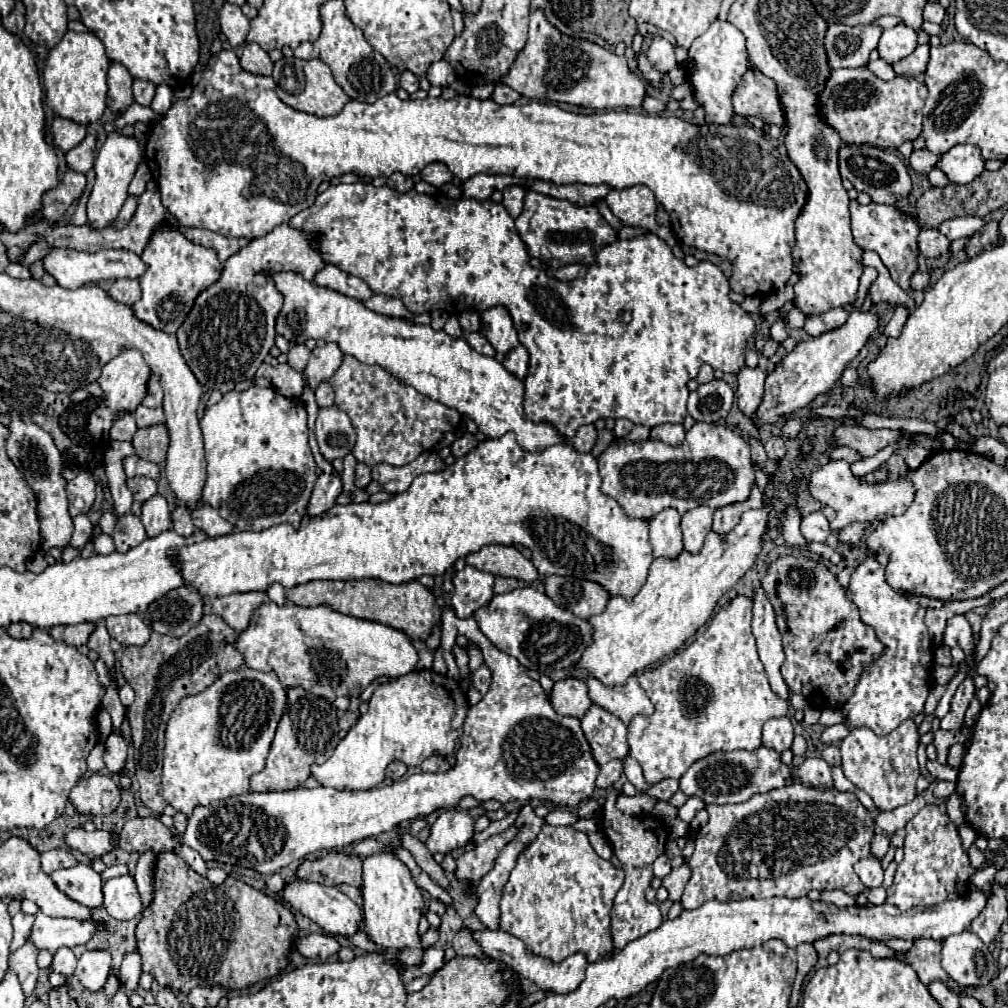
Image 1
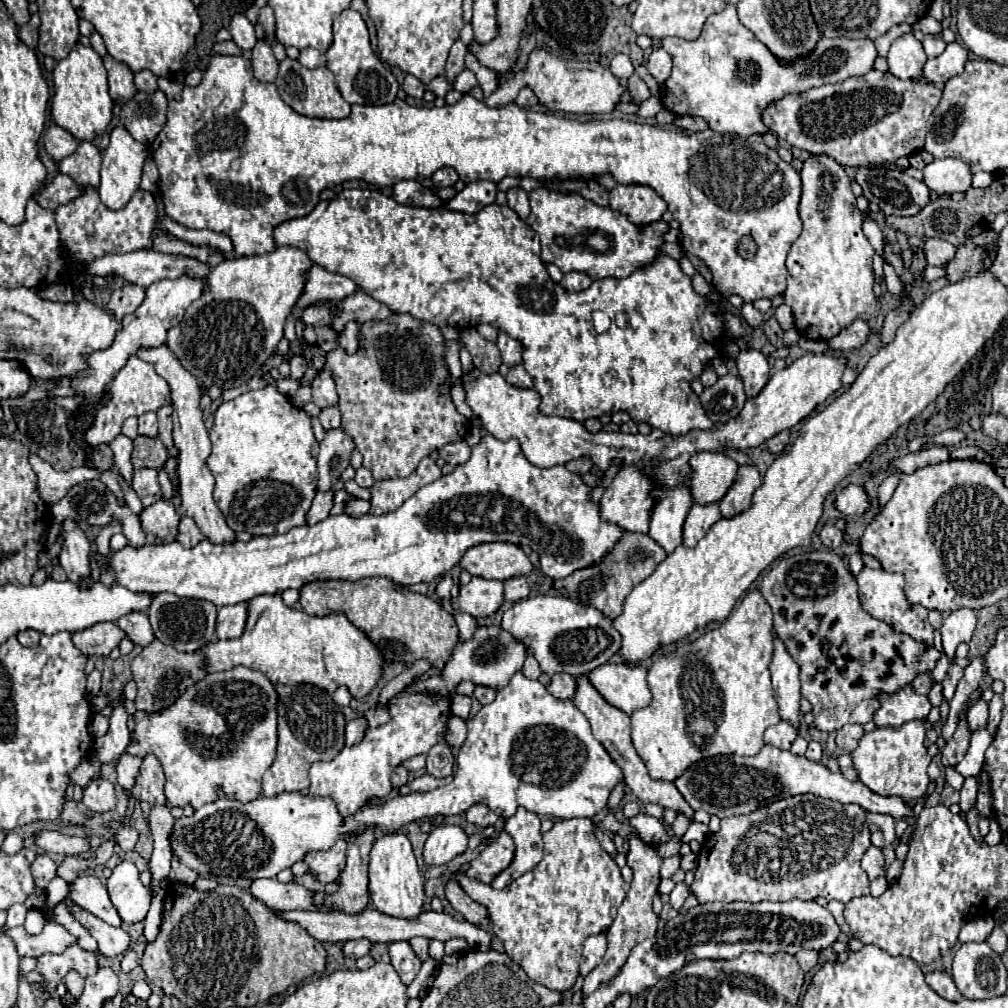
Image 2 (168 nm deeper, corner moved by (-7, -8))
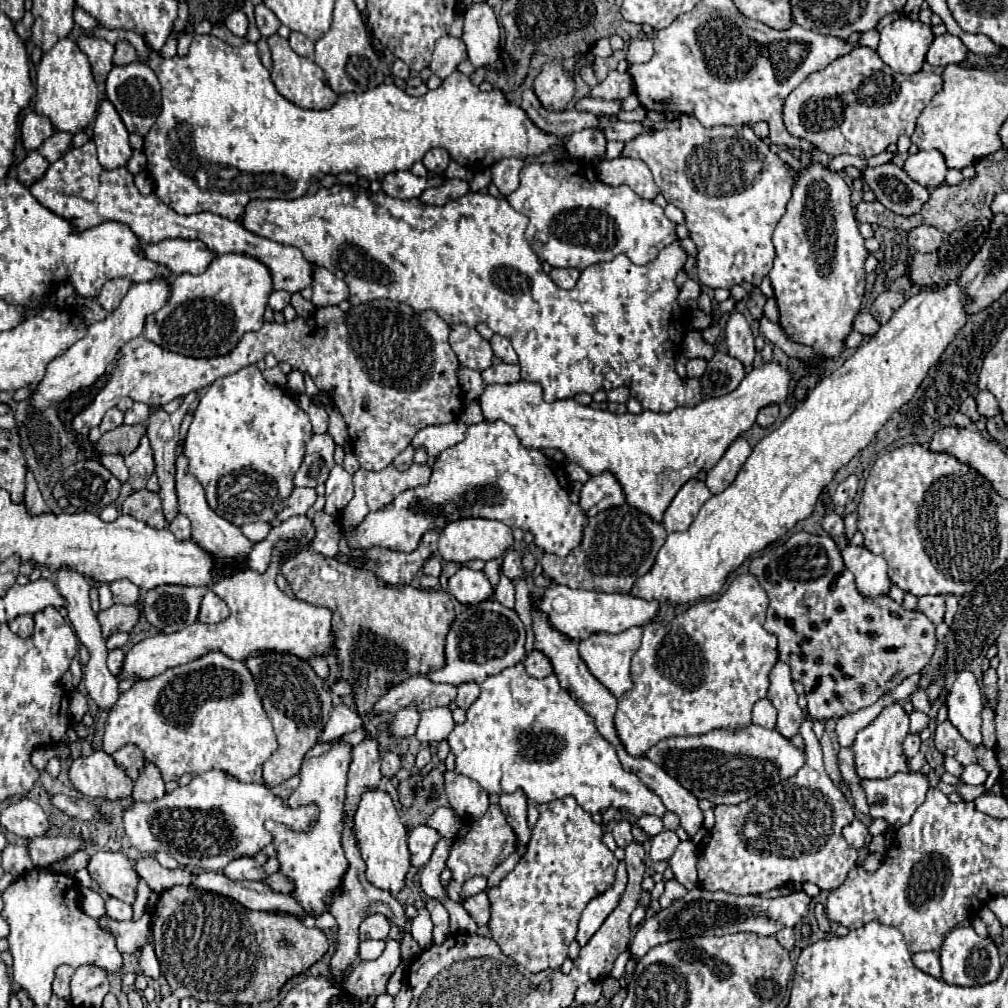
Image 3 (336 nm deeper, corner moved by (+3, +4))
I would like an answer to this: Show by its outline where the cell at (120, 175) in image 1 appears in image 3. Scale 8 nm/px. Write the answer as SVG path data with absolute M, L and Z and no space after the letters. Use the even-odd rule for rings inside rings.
M104 100L98 108L92 140L98 148L98 162L104 170L116 170L120 166L126 166L132 156L128 130L122 124L116 108L108 100Z

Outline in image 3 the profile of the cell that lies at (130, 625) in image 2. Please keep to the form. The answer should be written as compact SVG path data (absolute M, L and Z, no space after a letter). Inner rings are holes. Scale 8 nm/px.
M118 580L110 584L112 596L114 596L114 604L122 604L122 606L136 606L140 600L140 588L134 586L132 582L126 580Z

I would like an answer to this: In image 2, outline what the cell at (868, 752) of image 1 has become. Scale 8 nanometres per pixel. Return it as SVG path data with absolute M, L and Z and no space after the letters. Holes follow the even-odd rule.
M922 720L904 722L904 726L898 728L884 726L876 728L874 732L866 732L858 748L852 752L860 782L864 782L872 792L880 796L902 796L906 802L914 802L916 798L920 798L930 782L926 768L932 760L924 748L924 734L926 730Z

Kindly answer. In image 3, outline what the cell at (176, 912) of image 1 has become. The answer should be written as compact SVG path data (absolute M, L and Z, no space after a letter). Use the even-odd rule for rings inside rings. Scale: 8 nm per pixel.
M172 886L164 890L150 916L154 950L168 986L172 992L180 992L184 998L194 996L200 1002L214 1000L224 1006L234 1006L270 1000L280 992L288 978L308 970L328 950L328 938L324 932L318 928L306 928L296 916L254 912L228 896L198 890L194 886Z

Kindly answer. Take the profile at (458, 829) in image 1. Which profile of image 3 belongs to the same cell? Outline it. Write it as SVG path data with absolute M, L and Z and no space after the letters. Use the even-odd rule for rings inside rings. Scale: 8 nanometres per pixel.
M428 824L416 826L408 836L408 850L412 854L412 860L410 860L412 866L422 868L430 860L438 840L440 840L440 834L432 826Z

